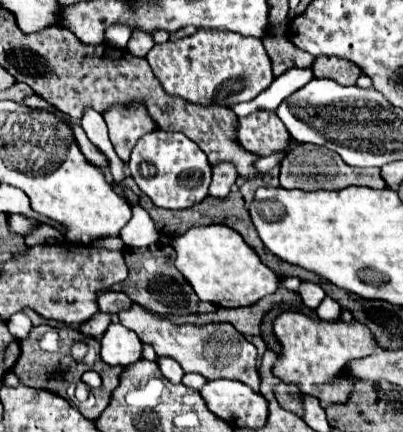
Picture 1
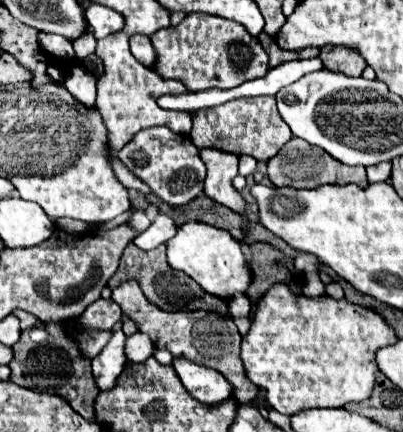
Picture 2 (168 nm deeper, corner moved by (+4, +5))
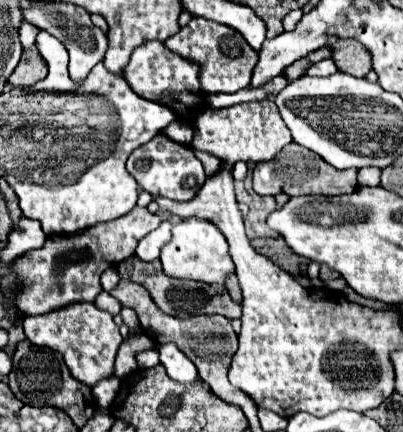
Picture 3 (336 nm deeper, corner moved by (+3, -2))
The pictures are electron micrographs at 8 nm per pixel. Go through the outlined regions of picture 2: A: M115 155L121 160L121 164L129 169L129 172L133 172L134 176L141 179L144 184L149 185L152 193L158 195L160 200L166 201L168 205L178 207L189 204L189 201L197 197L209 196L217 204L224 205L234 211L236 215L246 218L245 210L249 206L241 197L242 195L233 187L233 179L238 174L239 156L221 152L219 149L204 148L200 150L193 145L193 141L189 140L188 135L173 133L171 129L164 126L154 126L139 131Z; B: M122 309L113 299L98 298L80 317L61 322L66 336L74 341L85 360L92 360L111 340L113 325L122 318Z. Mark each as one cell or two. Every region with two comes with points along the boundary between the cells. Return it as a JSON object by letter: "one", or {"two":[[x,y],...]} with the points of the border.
{"A":{"two":[[200,150],[199,155],[205,168],[203,180],[204,195]]},"B":{"two":[[77,319],[88,327],[110,330]]}}

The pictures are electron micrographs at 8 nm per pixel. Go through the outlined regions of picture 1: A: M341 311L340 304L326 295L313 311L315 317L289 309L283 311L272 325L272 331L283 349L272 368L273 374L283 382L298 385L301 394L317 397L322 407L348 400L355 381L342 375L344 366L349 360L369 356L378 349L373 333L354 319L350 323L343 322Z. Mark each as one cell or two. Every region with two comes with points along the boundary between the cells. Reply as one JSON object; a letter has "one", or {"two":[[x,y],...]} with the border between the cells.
{"A":{"two":[[314,317],[325,321],[341,319]]}}

